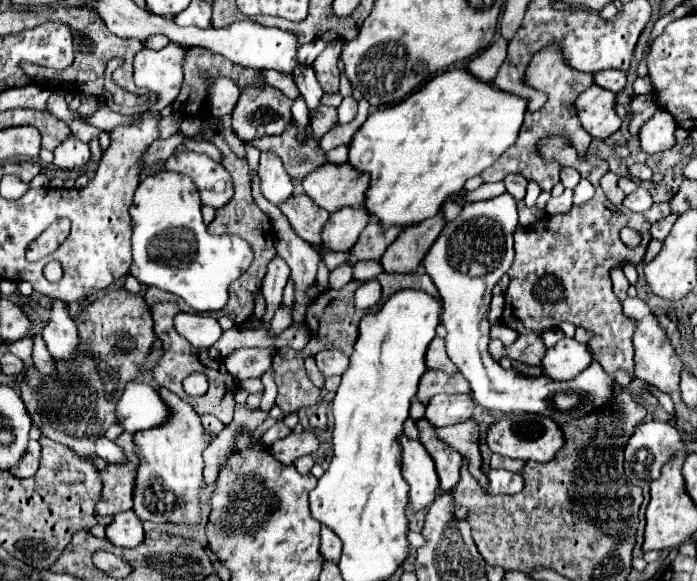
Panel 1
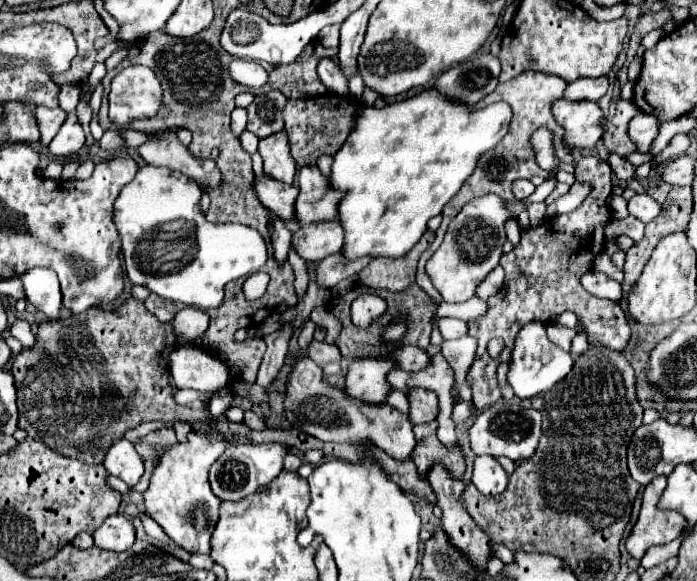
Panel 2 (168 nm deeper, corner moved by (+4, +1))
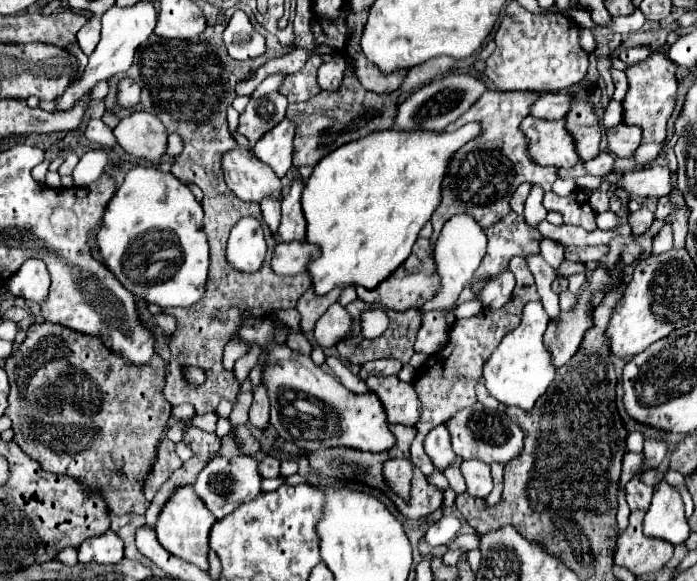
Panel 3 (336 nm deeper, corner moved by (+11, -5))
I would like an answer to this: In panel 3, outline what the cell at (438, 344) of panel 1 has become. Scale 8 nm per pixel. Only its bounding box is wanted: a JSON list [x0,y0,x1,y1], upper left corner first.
[359,358,401,380]

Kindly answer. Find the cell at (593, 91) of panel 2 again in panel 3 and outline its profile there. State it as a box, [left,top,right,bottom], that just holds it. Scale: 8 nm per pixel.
[531,92,573,120]

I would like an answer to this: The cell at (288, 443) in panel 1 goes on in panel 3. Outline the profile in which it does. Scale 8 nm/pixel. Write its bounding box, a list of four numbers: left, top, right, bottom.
[193,456,261,520]

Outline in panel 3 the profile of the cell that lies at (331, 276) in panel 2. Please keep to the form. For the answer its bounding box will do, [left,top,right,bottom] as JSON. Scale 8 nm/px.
[297,288,343,332]

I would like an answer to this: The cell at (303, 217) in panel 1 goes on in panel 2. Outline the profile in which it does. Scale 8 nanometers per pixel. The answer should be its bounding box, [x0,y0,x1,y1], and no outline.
[254,176,298,222]

